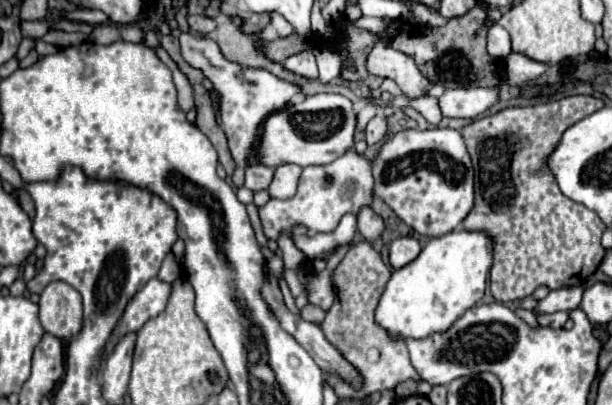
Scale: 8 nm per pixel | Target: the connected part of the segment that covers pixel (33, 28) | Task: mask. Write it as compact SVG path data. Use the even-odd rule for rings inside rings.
M36 20L36 22L22 22L20 24L20 30L24 36L30 36L30 38L42 38L46 32L48 32L48 24L42 22L42 20Z

